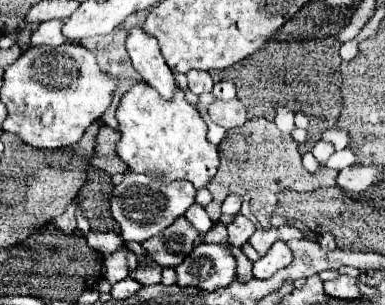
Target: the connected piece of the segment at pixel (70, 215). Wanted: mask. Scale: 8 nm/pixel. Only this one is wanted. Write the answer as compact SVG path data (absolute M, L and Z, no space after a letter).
M70 204L66 210L66 214L60 214L58 218L52 220L52 224L64 232L74 232L76 230L76 216L74 216L74 204Z

